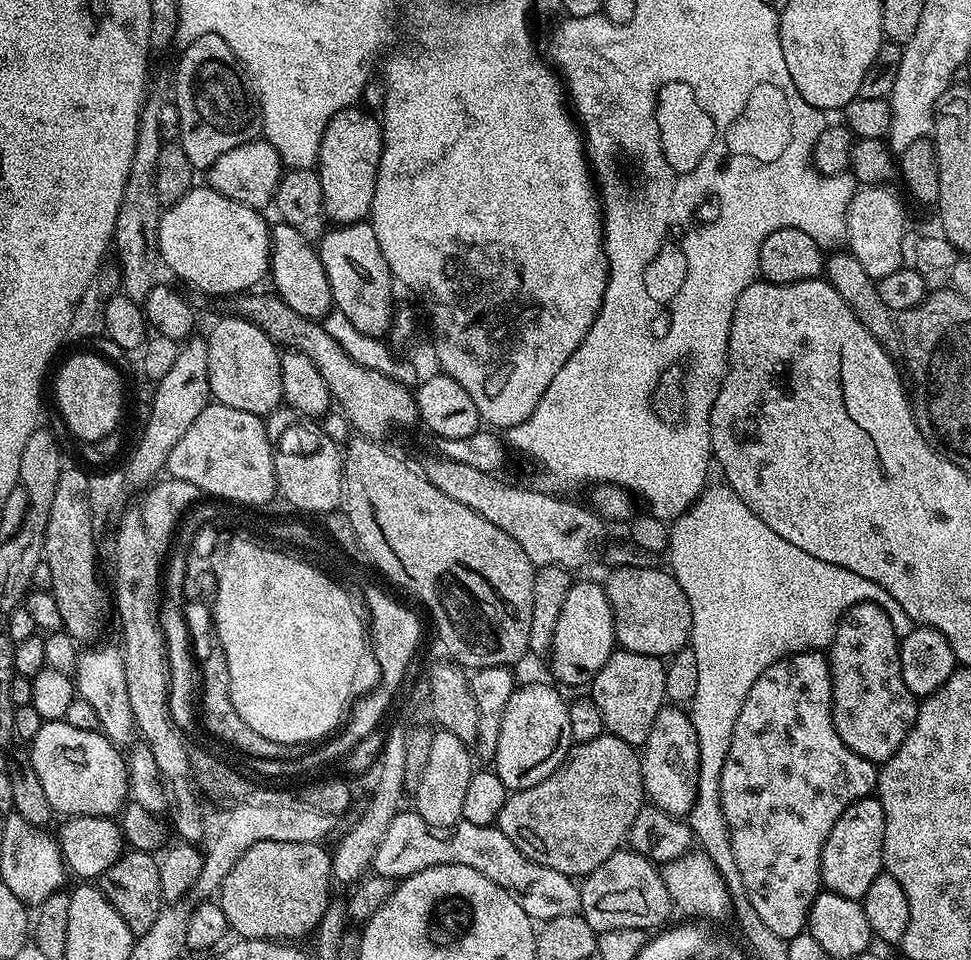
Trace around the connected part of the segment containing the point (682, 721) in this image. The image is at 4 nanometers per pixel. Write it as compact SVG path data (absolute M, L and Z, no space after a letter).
M676 706L661 708L658 718L654 718L654 726L650 726L646 742L642 745L640 769L644 775L645 797L673 817L687 817L689 810L694 806L698 790L698 734L694 734L692 717L687 711Z

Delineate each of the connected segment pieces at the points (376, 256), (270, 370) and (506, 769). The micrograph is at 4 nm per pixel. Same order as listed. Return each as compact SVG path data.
M364 220L332 226L329 229L329 232L318 240L318 251L322 270L326 270L326 282L330 282L335 311L346 314L351 325L362 334L383 337L392 326L394 277L382 254L382 246L378 246L378 234L374 234L371 223Z
M224 316L206 333L208 342L208 390L211 399L218 404L234 406L234 410L246 410L266 418L281 407L282 370L281 349L260 327L245 316Z
M551 683L548 684L528 684L525 688L524 685L517 687L506 706L506 714L502 714L502 730L498 730L498 750L494 770L512 792L521 792L530 786L538 786L546 778L550 778L550 774L554 774L554 770L568 757L573 747L568 704L555 692L557 689Z

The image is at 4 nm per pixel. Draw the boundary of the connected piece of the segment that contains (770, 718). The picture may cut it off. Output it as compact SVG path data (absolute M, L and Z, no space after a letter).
M823 651L795 652L792 656L785 656L783 660L774 662L750 686L750 694L746 694L746 702L742 702L742 711L738 713L738 722L734 722L734 738L730 738L730 754L726 754L726 766L722 766L722 798L724 799L724 813L728 819L728 829L732 835L732 849L738 858L738 866L742 870L744 885L752 905L762 914L762 922L778 934L785 942L800 935L808 926L808 912L816 897L822 891L820 882L820 859L826 838L830 838L830 830L834 830L834 822L842 818L842 810L864 796L873 795L878 768L875 763L864 760L854 750L846 746L839 737L832 717L832 671L828 665L828 657Z

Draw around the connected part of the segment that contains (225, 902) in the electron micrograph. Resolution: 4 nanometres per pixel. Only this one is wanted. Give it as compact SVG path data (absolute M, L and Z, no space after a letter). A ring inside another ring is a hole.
M258 842L234 862L234 870L226 874L226 878L218 889L218 903L222 906L222 914L226 914L229 929L237 937L245 940L274 940L277 942L300 942L309 932L319 929L322 918L328 910L330 895L328 891L334 887L332 879L332 857L329 849L317 842Z

